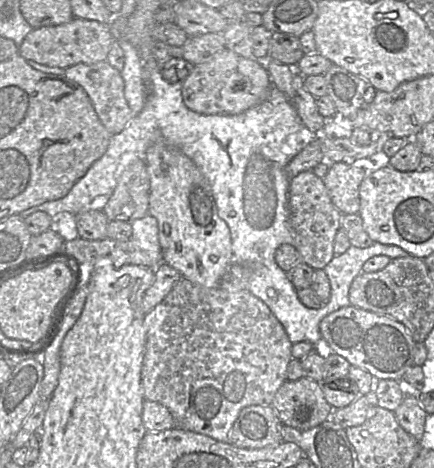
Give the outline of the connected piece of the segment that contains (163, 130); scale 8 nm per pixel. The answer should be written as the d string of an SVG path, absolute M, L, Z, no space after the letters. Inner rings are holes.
M126 40L117 42L124 52L121 74L125 83L125 99L133 112L133 119L123 131L111 136L106 152L91 165L66 196L44 202L16 215L26 218L38 211L45 212L50 217L60 212L74 215L80 213L89 208L96 197L108 197L114 191L123 168L133 160L143 157L151 145L163 141L191 158L207 178L218 215L230 230L232 262L251 268L248 291L269 307L292 344L301 341L312 344L319 342L320 321L328 314L350 305L349 290L352 281L362 273L362 267L369 258L378 255L391 259L410 256L402 248L389 244L373 243L368 248L351 245L343 254L335 255L323 268L330 282L329 301L318 309L305 307L298 299L297 290L287 273L277 265L274 257L280 245L294 245L288 211L291 178L286 172L286 166L305 147L298 135L304 125L295 107L282 92L272 87L264 102L241 114L200 114L185 105L181 83L167 81L159 69L153 71L146 99L143 63L138 51Z

